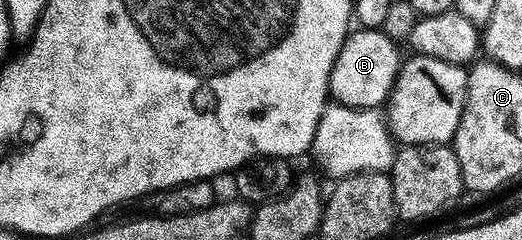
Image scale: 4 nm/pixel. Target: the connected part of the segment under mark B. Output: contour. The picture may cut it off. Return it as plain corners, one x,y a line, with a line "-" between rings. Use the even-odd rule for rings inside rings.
355,29
348,34
331,70
329,95
336,104
372,109
386,104
391,87
395,84
395,74
401,66
401,54
395,48
394,41
383,33
379,29

